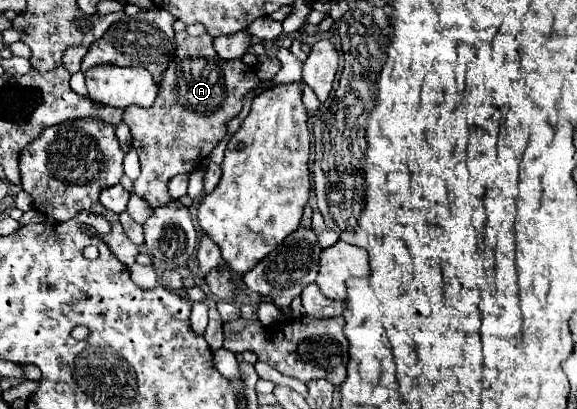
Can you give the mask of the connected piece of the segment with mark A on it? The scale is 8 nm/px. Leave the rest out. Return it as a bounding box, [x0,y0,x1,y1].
[124,32,260,208]

